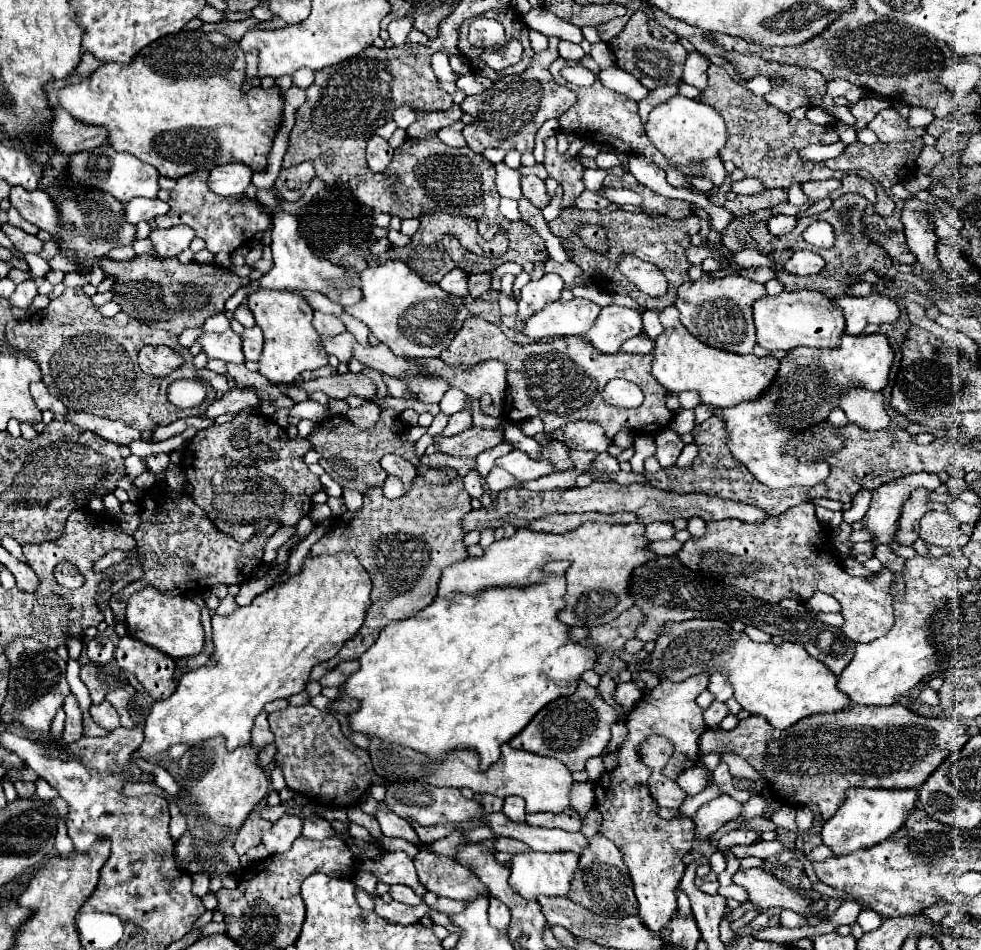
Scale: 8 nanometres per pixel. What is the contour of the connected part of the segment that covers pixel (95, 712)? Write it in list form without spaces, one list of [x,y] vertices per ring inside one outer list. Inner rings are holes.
[[[101,701],[99,705],[91,705],[89,713],[91,713],[91,719],[97,725],[101,725],[101,727],[105,727],[109,731],[113,731],[113,729],[119,727],[119,715],[117,715],[115,707],[109,701]]]

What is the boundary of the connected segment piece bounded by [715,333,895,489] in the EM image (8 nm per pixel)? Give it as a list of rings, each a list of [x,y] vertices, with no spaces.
[[[881,333],[873,335],[843,335],[841,345],[837,349],[809,349],[809,347],[797,347],[793,349],[785,359],[781,359],[781,367],[777,371],[777,377],[773,385],[767,389],[767,393],[757,399],[757,401],[745,401],[739,403],[733,409],[717,409],[717,415],[725,417],[725,427],[729,431],[729,449],[733,457],[737,457],[763,485],[769,489],[785,489],[789,485],[803,485],[803,487],[813,487],[821,483],[829,475],[829,465],[827,463],[801,463],[795,457],[783,455],[785,443],[797,433],[803,431],[811,425],[817,425],[827,419],[829,411],[837,407],[839,395],[843,387],[867,387],[873,391],[881,391],[887,385],[889,369],[893,365],[893,349],[889,345],[889,339]]]

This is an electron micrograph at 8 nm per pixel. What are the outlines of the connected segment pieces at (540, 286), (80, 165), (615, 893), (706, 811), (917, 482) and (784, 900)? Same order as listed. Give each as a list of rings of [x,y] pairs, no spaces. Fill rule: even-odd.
[[[547,273],[539,281],[529,281],[521,289],[521,297],[517,301],[517,305],[519,305],[517,315],[515,315],[517,323],[525,323],[531,315],[541,311],[547,303],[559,299],[563,287],[565,287],[563,279],[555,273]]]
[[[103,145],[103,147],[97,147],[93,151],[83,151],[83,153],[71,155],[69,175],[71,175],[73,181],[89,185],[89,187],[103,189],[123,203],[127,203],[135,197],[157,197],[157,193],[159,193],[159,183],[157,183],[159,173],[157,173],[157,169],[153,165],[139,161],[131,153],[115,151],[111,145]]]
[[[599,833],[587,839],[589,845],[581,849],[579,857],[579,871],[573,875],[569,897],[573,903],[579,903],[581,907],[607,915],[607,917],[629,917],[637,915],[637,899],[633,893],[633,883],[629,877],[629,871],[623,863],[621,851],[607,839],[601,837]]]
[[[721,795],[705,805],[701,805],[693,817],[695,823],[695,839],[697,841],[709,841],[709,837],[723,827],[727,821],[741,815],[743,803],[737,803],[729,795]]]
[[[911,473],[899,479],[893,479],[873,491],[873,501],[871,507],[863,519],[865,529],[875,533],[875,543],[887,543],[895,529],[897,529],[897,519],[901,513],[903,503],[909,499],[909,493],[913,489],[929,489],[935,491],[941,485],[939,477],[935,473]]]
[[[745,869],[737,871],[733,875],[733,883],[741,885],[749,893],[749,901],[757,909],[769,909],[769,907],[781,907],[791,909],[795,913],[805,913],[807,903],[795,889],[787,887],[785,883],[777,881],[769,871],[765,869]]]

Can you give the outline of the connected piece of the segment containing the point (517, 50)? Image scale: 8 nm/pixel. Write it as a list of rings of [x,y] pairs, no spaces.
[[[513,39],[513,41],[509,41],[509,43],[505,45],[505,49],[501,49],[501,51],[485,50],[485,53],[481,55],[481,59],[483,59],[489,67],[495,65],[495,67],[493,67],[495,71],[503,71],[503,69],[507,69],[507,67],[519,63],[519,61],[521,61],[521,53],[523,53],[521,43]]]

